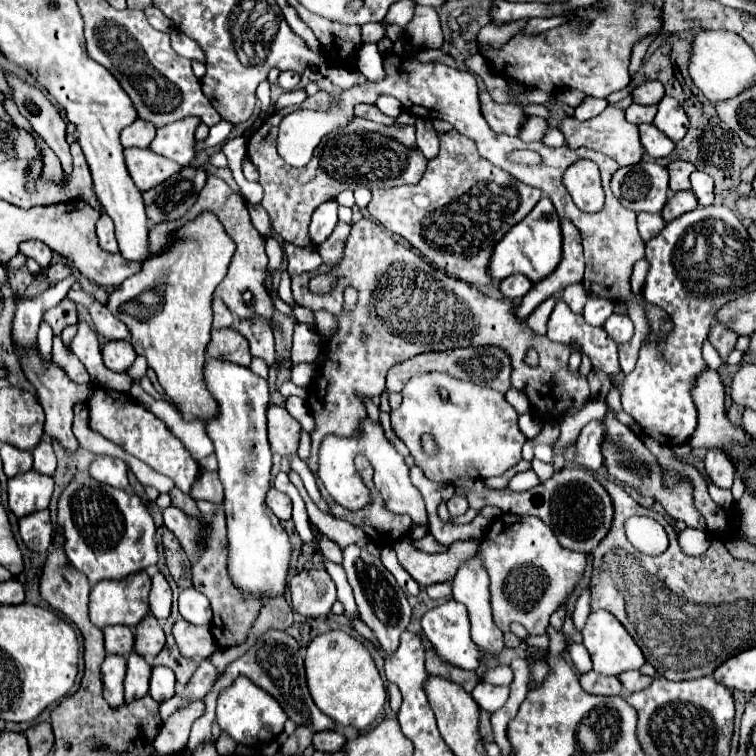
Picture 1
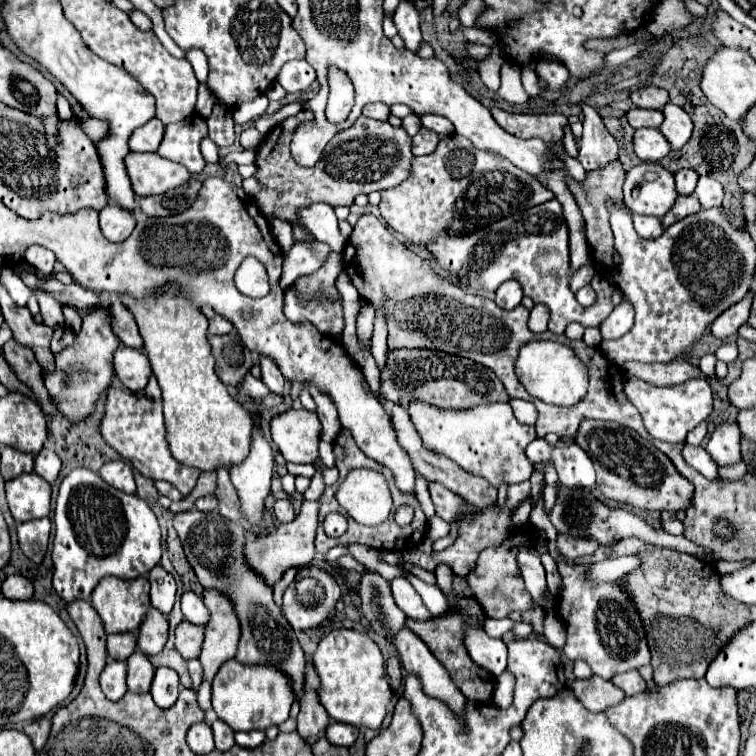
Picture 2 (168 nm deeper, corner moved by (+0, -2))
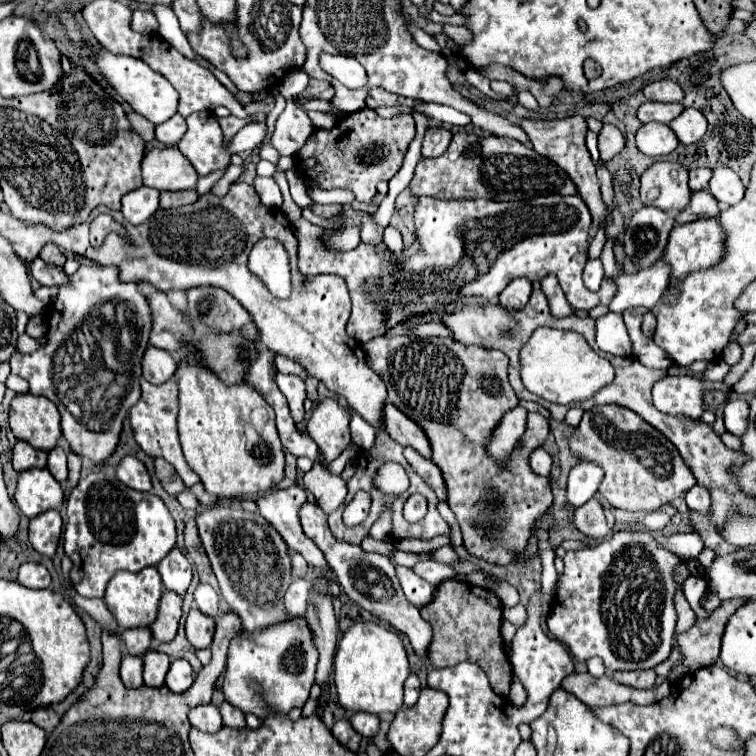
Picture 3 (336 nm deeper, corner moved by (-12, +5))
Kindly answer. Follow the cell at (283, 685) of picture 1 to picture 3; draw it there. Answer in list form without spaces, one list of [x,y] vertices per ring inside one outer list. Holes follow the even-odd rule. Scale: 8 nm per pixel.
[[[238,505],[204,509],[196,521],[206,555],[218,577],[220,591],[230,609],[242,619],[244,629],[254,631],[286,621],[288,615],[282,597],[292,581],[292,561],[282,535],[260,513],[248,513]]]

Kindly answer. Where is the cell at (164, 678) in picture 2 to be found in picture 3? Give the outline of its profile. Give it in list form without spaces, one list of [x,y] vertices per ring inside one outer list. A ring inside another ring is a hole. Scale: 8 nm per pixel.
[[[176,659],[170,663],[168,675],[166,675],[166,685],[174,693],[184,693],[190,685],[194,683],[194,671],[184,659]]]

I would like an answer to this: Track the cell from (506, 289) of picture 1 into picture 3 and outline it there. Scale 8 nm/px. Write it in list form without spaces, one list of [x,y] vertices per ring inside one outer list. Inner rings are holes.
[[[514,279],[498,297],[498,303],[504,309],[522,309],[532,293],[532,285],[528,279]]]

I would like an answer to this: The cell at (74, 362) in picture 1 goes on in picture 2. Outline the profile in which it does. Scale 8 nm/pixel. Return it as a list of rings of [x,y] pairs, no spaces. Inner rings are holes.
[[[41,289],[35,290],[33,293],[37,296],[40,314],[42,314],[42,318],[44,318],[44,324],[50,326],[52,330],[62,328],[62,324],[64,324],[62,304]]]

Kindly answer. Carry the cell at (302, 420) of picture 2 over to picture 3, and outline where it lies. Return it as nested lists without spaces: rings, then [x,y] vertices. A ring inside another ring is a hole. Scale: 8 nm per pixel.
[[[324,399],[314,407],[306,431],[320,447],[326,463],[334,461],[352,443],[350,413],[336,399]]]

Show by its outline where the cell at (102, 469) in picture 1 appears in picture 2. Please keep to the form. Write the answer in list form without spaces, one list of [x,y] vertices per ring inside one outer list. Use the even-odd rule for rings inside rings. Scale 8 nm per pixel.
[[[114,460],[114,462],[106,462],[100,468],[100,478],[108,484],[112,484],[114,488],[126,492],[126,494],[134,494],[136,486],[134,486],[134,478],[132,478],[132,466],[126,460]]]

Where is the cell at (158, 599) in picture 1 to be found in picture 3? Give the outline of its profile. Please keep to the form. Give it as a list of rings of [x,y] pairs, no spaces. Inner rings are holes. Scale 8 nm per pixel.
[[[174,547],[158,565],[158,571],[162,575],[162,583],[166,589],[184,595],[190,581],[192,581],[192,567],[188,563],[188,559],[184,557],[184,553]]]

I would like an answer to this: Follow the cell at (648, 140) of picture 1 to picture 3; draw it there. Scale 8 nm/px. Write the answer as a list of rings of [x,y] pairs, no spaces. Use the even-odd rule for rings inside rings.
[[[646,123],[636,131],[636,145],[650,157],[664,157],[678,147],[678,139],[668,125]]]

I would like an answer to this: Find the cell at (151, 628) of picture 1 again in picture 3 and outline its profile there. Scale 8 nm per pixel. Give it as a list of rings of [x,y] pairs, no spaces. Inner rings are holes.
[[[164,591],[162,601],[160,601],[160,609],[158,609],[158,617],[150,625],[152,635],[154,635],[154,639],[158,643],[172,641],[172,637],[178,631],[180,615],[182,615],[182,597],[178,593]]]

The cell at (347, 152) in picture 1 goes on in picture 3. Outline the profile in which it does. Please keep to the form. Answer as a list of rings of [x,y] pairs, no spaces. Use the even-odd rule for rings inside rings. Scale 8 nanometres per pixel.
[[[366,107],[342,117],[332,131],[314,131],[296,157],[300,161],[308,157],[318,159],[316,167],[302,171],[304,179],[318,181],[322,189],[350,189],[356,201],[368,203],[376,195],[376,185],[380,181],[390,181],[398,173],[414,135],[416,123],[410,113],[382,119]]]

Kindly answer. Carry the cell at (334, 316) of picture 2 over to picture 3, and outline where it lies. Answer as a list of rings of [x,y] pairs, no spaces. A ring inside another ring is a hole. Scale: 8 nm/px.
[[[546,195],[546,197],[534,197],[530,201],[510,201],[510,203],[484,201],[484,199],[444,201],[436,197],[418,197],[416,209],[414,209],[414,223],[418,231],[416,239],[410,247],[402,251],[400,259],[394,259],[384,243],[372,245],[372,243],[360,241],[360,245],[350,251],[332,249],[324,241],[324,235],[330,229],[314,225],[306,219],[298,219],[294,223],[296,237],[300,241],[300,259],[298,259],[300,271],[306,275],[334,273],[346,281],[350,299],[352,299],[348,335],[354,337],[356,341],[366,343],[372,337],[386,333],[388,331],[386,321],[392,315],[404,315],[404,323],[406,323],[408,317],[420,317],[424,313],[432,313],[438,309],[438,305],[446,307],[450,303],[456,303],[458,295],[482,297],[482,299],[498,297],[498,293],[502,293],[502,289],[512,279],[518,279],[518,277],[526,277],[528,281],[540,281],[544,275],[554,273],[570,305],[574,309],[584,309],[584,311],[592,309],[598,303],[608,305],[608,301],[616,294],[617,287],[610,278],[603,280],[600,293],[588,291],[583,283],[582,274],[588,260],[587,250],[590,243],[592,215],[578,195],[574,197]]]

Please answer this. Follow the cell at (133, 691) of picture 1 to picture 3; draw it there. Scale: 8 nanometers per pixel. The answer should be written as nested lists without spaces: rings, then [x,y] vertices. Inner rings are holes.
[[[148,651],[144,655],[144,685],[148,687],[162,687],[166,673],[170,667],[170,657],[160,651]]]

